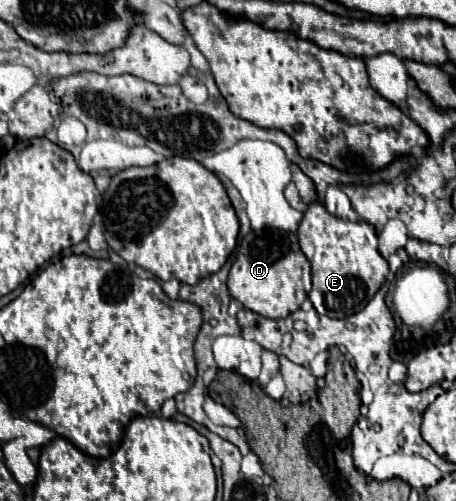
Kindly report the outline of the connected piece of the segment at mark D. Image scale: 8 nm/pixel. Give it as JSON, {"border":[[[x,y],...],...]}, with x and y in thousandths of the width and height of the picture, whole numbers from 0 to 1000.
{"border":[[[607,457],[542,465],[520,493],[498,573],[511,597],[529,601],[537,617],[577,633],[616,637],[651,621],[682,577],[682,529],[656,497],[651,469]]]}

